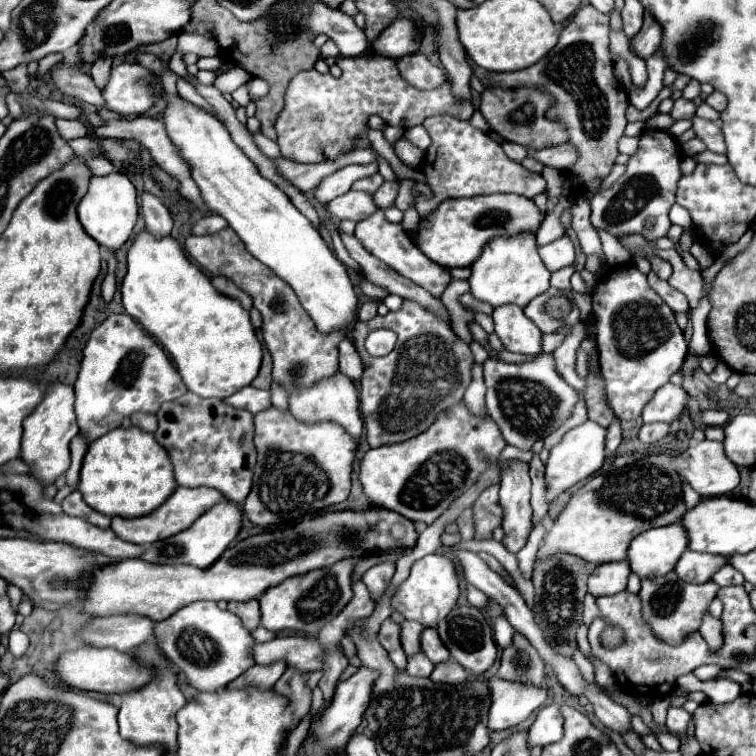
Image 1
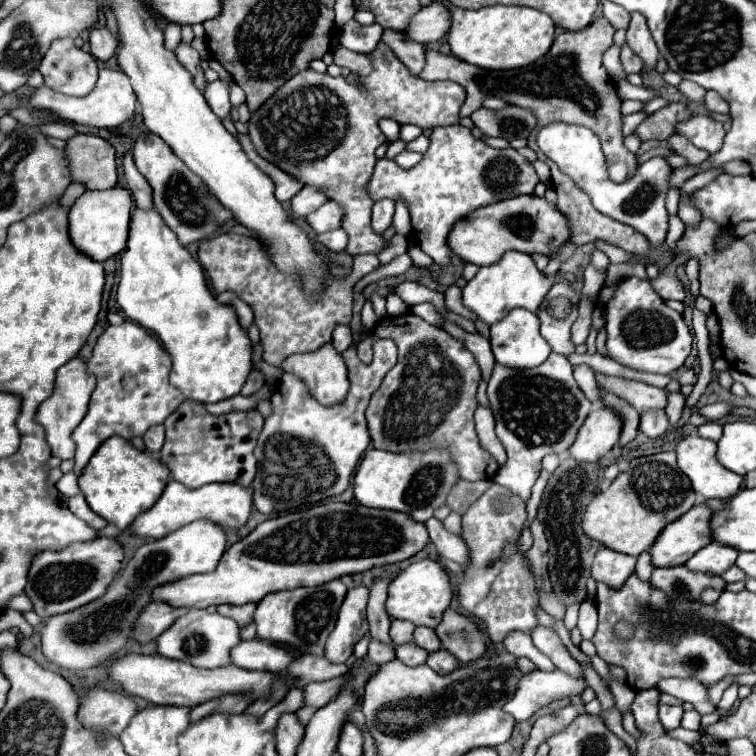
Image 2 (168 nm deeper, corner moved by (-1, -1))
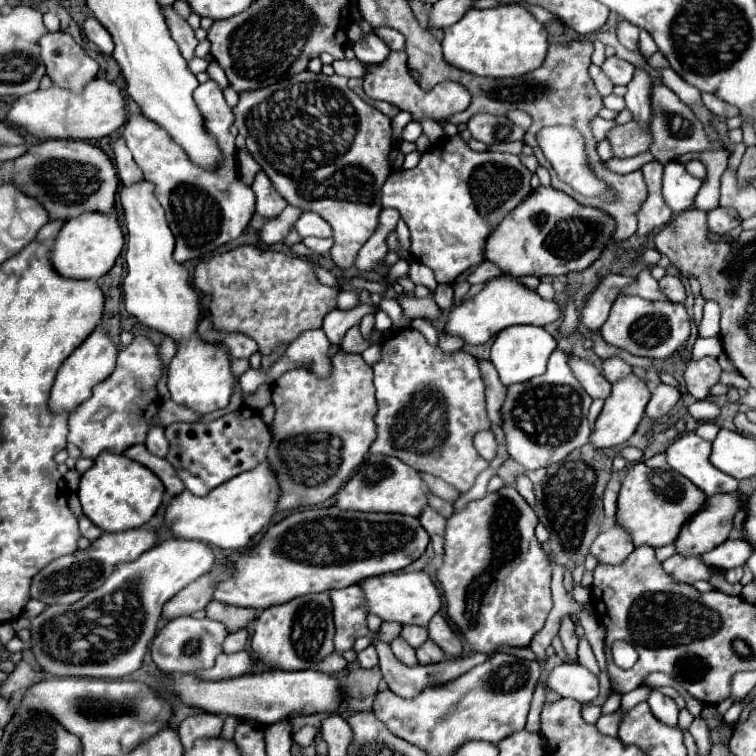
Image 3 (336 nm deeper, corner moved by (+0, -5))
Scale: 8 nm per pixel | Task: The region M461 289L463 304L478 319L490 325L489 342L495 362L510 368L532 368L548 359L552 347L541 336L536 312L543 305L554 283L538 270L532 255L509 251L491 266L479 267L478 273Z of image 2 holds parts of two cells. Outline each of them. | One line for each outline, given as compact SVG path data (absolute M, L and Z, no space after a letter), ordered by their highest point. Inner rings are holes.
M509 251L497 263L479 267L476 276L467 283L461 289L464 306L474 315L478 315L479 320L491 325L497 323L515 308L524 308L526 311L536 313L543 305L554 280L538 270L532 255Z
M524 308L513 309L489 327L489 342L495 356L495 362L499 362L506 367L532 368L533 366L539 366L552 353L552 347L540 334L540 322L537 314L526 311Z

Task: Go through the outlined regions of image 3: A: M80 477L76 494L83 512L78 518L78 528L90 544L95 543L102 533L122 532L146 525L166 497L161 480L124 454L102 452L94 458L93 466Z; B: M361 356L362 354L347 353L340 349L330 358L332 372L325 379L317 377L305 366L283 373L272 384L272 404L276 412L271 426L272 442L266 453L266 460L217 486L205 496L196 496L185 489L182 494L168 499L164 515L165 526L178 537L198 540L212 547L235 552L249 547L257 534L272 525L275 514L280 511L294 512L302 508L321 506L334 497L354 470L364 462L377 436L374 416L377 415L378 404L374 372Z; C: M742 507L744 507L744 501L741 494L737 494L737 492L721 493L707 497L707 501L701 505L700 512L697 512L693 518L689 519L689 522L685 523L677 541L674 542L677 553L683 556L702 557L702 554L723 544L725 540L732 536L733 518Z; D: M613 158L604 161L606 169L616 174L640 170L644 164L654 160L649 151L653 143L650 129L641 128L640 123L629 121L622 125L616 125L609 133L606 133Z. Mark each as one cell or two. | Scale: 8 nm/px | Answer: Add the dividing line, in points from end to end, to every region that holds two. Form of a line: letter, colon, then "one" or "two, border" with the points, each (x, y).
A: two, border (82, 515), (90, 519), (102, 532)
B: two, border (266, 459), (279, 482), (281, 494), (277, 506), (280, 510)
C: one
D: two, border (647, 151), (645, 150), (628, 157), (613, 157)

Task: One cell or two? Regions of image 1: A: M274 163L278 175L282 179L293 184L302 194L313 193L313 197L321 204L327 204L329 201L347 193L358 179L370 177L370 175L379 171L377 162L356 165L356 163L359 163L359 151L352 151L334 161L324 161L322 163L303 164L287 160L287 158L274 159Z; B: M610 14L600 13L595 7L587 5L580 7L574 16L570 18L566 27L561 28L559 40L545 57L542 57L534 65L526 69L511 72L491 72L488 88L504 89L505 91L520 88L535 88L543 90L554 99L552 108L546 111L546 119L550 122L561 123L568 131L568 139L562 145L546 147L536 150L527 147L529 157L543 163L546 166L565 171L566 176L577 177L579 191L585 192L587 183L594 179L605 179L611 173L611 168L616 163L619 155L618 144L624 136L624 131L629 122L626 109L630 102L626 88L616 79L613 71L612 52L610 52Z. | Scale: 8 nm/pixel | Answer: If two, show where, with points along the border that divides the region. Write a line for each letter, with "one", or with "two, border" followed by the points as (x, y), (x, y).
A: two, border (355, 164), (342, 165), (337, 170), (328, 174), (312, 192)
B: two, border (565, 142), (570, 144), (578, 153), (577, 158), (565, 171)

